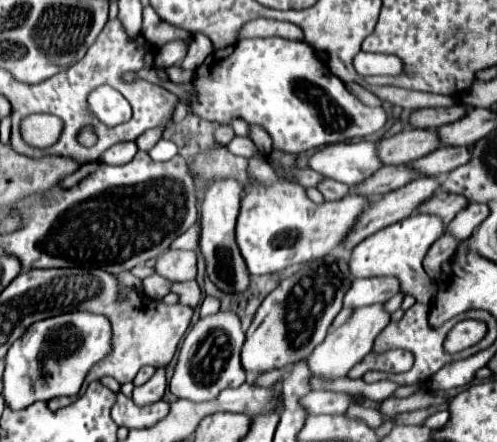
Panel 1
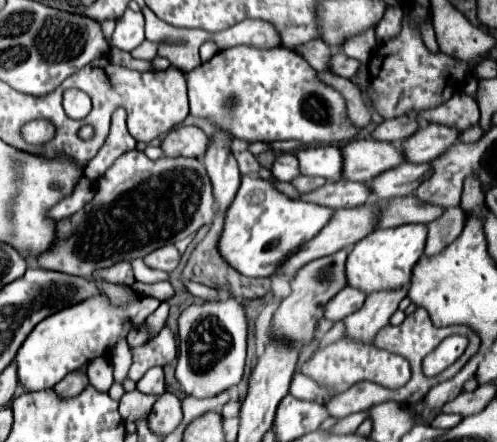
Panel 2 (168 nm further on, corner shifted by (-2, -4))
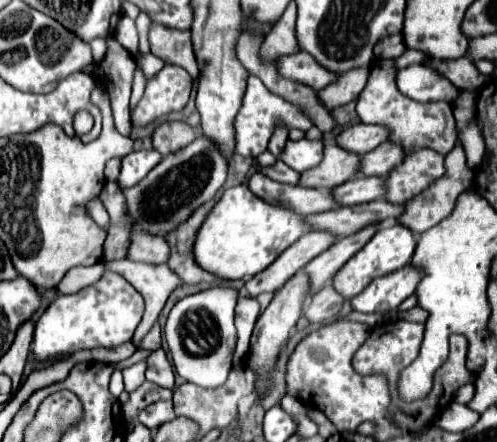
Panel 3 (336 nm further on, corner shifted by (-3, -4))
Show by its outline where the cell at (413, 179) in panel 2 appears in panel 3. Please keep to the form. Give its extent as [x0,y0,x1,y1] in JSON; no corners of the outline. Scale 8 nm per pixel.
[333,176,383,206]

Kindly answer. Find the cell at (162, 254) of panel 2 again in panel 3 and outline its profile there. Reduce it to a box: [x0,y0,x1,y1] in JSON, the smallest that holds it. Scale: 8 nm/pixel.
[127,232,169,264]

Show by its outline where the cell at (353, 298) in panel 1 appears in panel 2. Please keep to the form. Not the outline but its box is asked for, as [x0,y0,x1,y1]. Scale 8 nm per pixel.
[324,286,366,322]

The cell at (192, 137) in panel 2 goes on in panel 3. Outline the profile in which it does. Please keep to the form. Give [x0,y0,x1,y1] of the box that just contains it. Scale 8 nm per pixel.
[153,120,197,156]

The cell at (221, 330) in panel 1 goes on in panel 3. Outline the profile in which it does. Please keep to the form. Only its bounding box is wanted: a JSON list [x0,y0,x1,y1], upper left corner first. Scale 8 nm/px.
[163,286,239,388]

